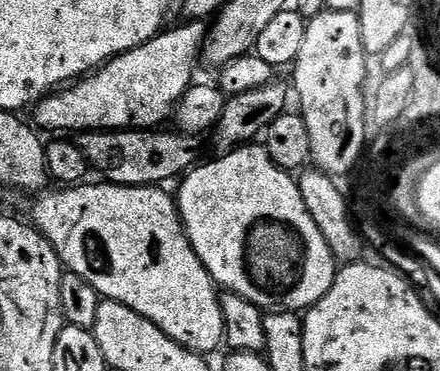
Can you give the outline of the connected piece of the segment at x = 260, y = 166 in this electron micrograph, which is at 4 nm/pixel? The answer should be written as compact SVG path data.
M248 144L224 154L227 155L217 159L216 162L205 163L206 161L204 161L188 170L182 181L178 183L178 185L180 184L179 194L177 193L179 215L183 217L183 226L187 230L187 235L197 252L197 256L203 262L203 267L211 273L211 279L224 291L249 300L264 312L306 312L310 310L312 306L317 305L323 299L325 292L329 292L337 273L337 259L335 253L329 248L325 236L321 236L321 228L313 220L313 216L309 216L309 212L305 208L305 200L299 191L298 181L288 171L273 164L266 145Z

